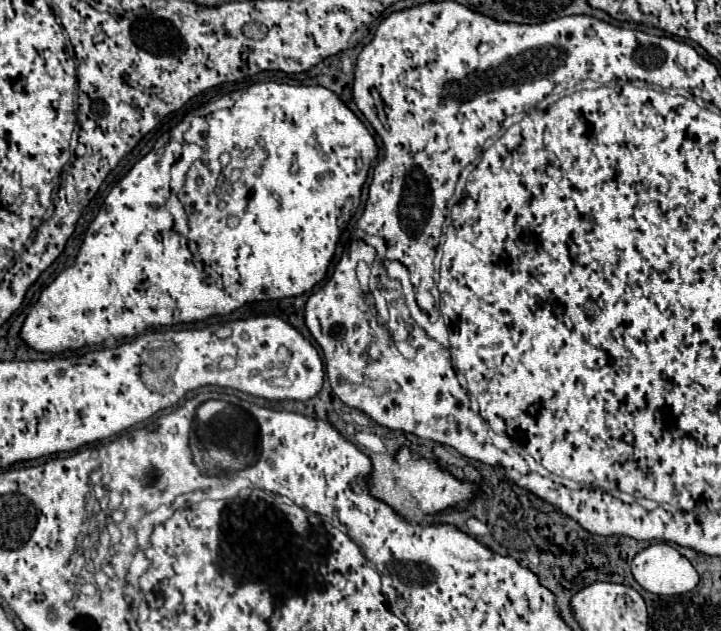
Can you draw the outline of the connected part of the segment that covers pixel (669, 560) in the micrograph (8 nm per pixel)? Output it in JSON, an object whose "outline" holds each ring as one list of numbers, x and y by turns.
{"outline":[[665,542,641,550,631,562,631,572,647,592,659,596,685,594,699,584,699,574,691,562]]}

